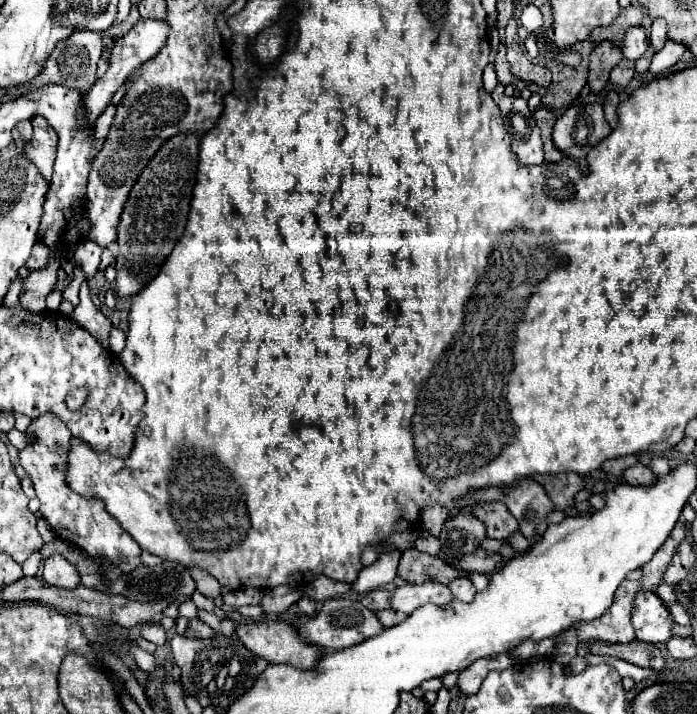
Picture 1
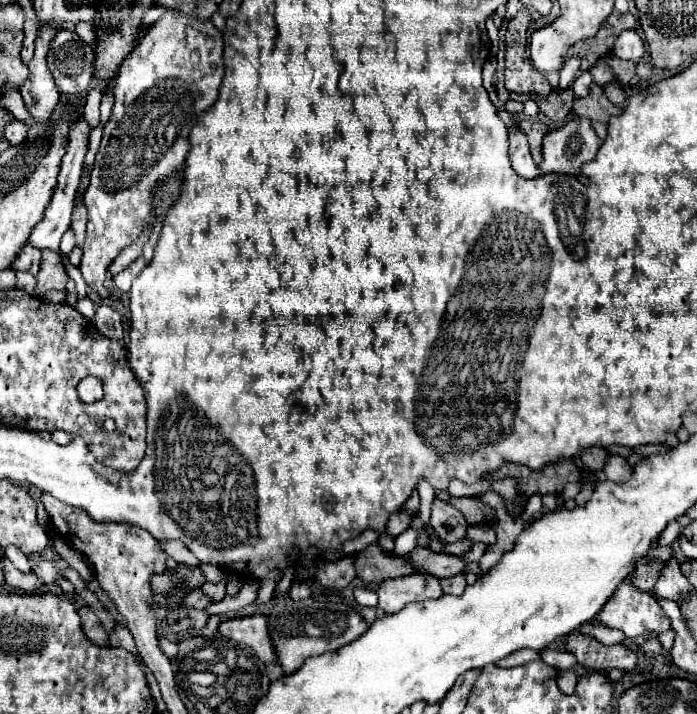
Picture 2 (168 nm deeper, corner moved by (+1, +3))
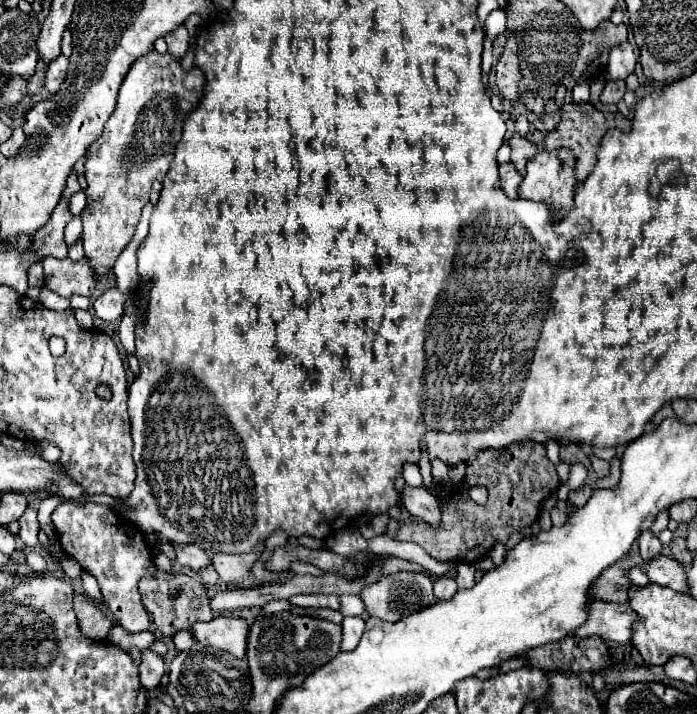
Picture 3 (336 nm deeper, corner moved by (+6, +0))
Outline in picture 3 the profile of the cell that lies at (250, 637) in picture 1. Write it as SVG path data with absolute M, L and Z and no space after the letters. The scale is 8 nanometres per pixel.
M215 617L209 623L195 623L191 631L201 645L223 649L235 657L247 657L249 625L241 617Z

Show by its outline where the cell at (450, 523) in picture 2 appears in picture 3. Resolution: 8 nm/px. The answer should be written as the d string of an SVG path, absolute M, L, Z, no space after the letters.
M405 487L401 505L415 515L417 519L423 519L431 527L441 525L441 501L437 495L429 493L423 487Z

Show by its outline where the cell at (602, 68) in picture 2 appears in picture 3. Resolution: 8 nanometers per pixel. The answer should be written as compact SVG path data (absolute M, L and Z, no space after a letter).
M607 81L601 93L601 103L619 103L625 93L625 81Z

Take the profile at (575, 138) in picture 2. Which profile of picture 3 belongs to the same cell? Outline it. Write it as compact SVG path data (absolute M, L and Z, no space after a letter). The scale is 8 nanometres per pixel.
M571 149L539 151L527 163L527 173L519 185L519 197L545 201L551 207L551 211L557 215L557 219L561 219L563 213L573 207L573 197L575 197L573 193L575 193L575 183L577 183L575 169L577 169L577 157Z

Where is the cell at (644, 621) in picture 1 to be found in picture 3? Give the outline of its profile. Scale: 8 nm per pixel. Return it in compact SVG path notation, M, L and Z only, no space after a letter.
M593 601L589 607L589 619L581 629L577 629L577 637L601 637L605 641L629 643L633 633L633 623L637 621L637 613L629 605L617 605L609 601Z

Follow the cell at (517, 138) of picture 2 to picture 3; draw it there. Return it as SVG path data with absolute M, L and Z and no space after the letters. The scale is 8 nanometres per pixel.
M511 161L501 163L499 167L499 175L501 175L501 189L509 195L509 197L517 197L517 187L521 183L521 175L515 169L515 165L511 165Z

